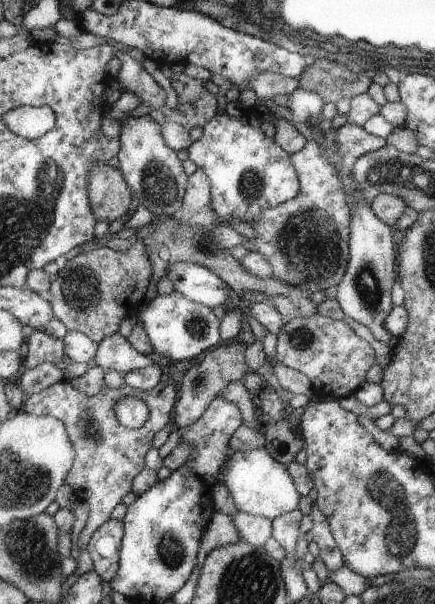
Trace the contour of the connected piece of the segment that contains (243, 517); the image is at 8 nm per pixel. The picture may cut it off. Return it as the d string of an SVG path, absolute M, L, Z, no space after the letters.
M238 512L232 517L237 527L242 542L246 542L255 548L263 548L269 539L273 538L273 523L271 519L262 516L253 516L246 512Z

